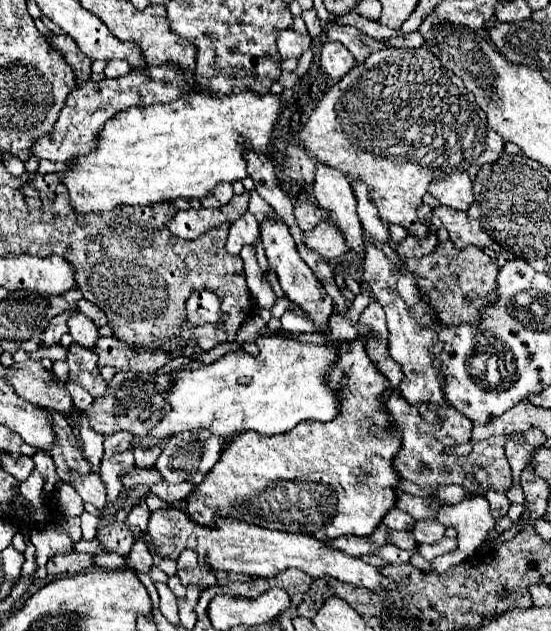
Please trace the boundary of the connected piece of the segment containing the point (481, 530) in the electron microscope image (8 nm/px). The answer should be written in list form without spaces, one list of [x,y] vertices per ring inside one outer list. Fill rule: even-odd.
[[[483,495],[465,497],[457,505],[441,507],[437,519],[445,527],[455,527],[459,533],[457,551],[433,559],[433,569],[437,573],[443,573],[449,567],[471,557],[487,541],[489,533],[493,531],[493,527],[497,523],[497,519],[491,515],[489,503]]]

